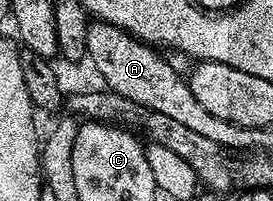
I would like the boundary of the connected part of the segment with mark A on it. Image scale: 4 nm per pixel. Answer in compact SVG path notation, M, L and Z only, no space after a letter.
M93 20L86 32L86 57L92 60L106 89L141 104L155 112L172 117L190 130L222 147L237 152L248 151L247 142L255 142L255 127L244 127L223 120L206 111L193 95L190 83L159 54L152 45L126 33L119 26Z

